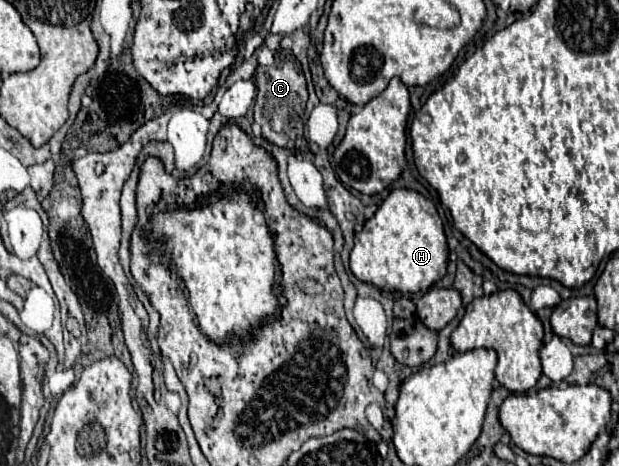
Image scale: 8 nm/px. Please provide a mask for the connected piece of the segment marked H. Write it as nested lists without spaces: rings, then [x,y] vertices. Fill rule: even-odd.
[[[393,190],[363,230],[355,236],[351,250],[351,272],[379,290],[417,294],[427,292],[447,272],[447,240],[443,222],[431,200],[415,190]]]

